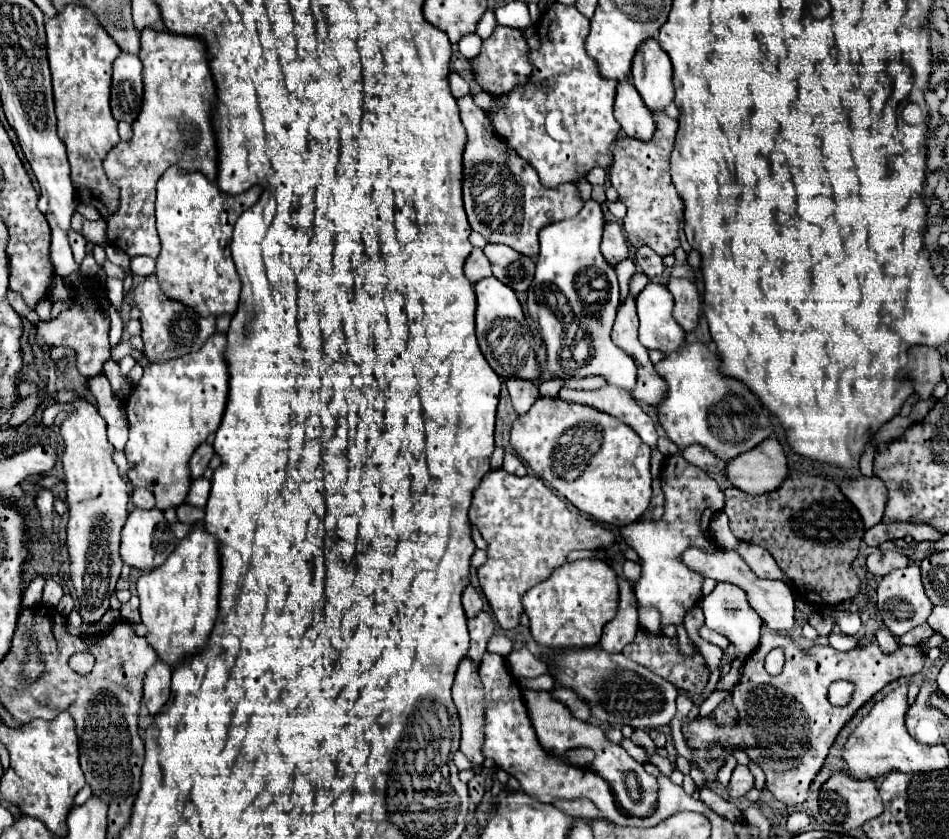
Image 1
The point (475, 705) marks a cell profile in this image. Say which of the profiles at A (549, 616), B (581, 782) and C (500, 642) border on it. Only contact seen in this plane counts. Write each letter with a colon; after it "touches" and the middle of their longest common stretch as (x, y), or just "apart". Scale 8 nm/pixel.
A: apart
B: touches (482, 712)
C: apart

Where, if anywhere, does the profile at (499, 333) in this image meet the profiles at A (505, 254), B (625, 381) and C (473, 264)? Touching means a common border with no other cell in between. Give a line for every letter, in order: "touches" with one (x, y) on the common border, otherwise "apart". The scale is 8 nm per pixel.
A: touches (504, 283)
B: touches (532, 327)
C: touches (482, 278)

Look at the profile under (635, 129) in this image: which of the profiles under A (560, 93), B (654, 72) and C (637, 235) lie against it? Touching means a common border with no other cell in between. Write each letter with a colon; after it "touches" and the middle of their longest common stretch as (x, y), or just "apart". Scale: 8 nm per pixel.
A: touches (613, 107)
B: touches (640, 97)
C: touches (651, 137)

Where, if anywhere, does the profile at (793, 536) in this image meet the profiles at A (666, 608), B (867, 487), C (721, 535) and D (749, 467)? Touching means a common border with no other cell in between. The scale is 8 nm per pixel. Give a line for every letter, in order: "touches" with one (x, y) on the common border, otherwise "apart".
A: touches (723, 500)
B: touches (852, 505)
C: touches (730, 526)
D: touches (759, 493)

